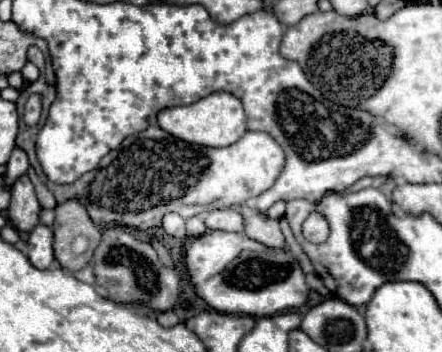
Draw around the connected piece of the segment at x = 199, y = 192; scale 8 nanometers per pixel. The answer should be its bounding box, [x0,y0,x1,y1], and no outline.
[16,78,284,230]

